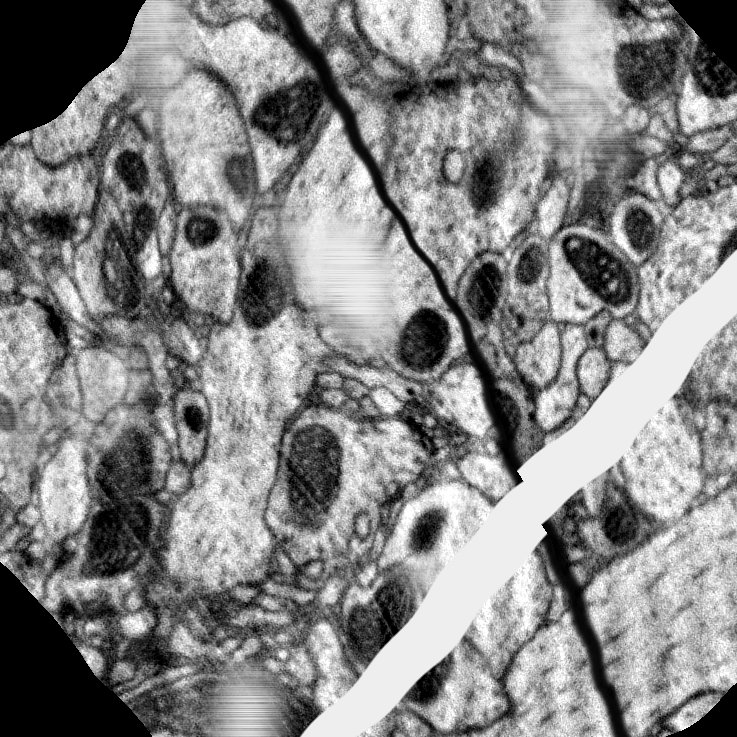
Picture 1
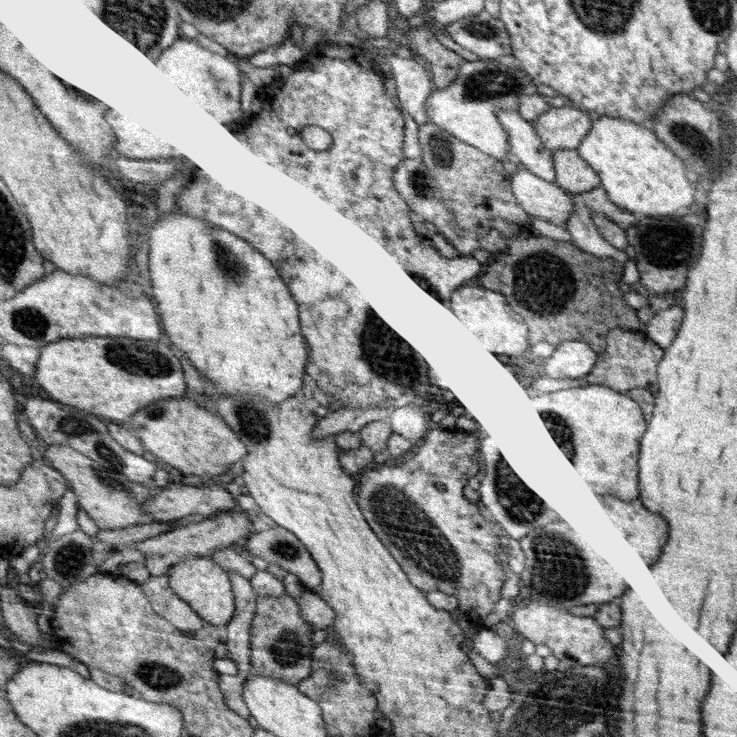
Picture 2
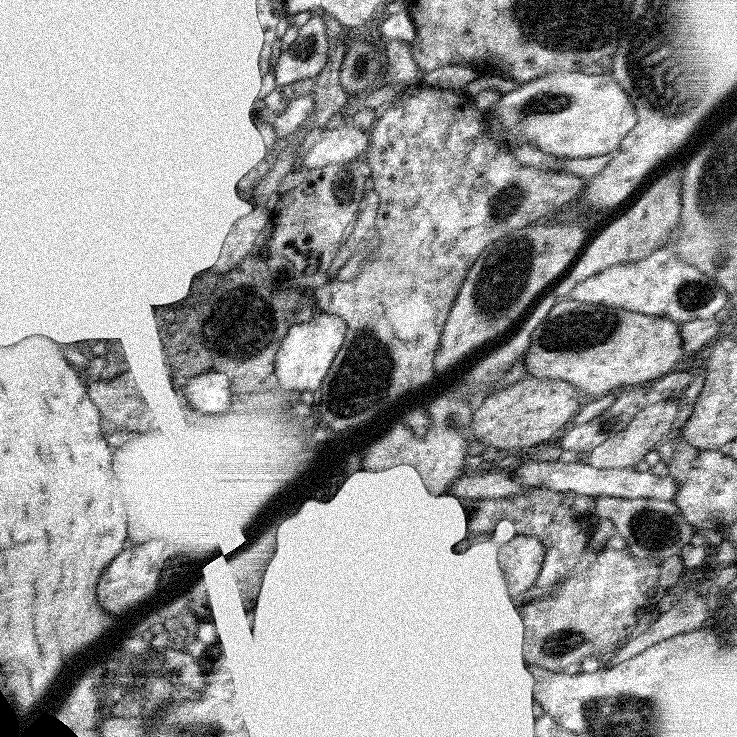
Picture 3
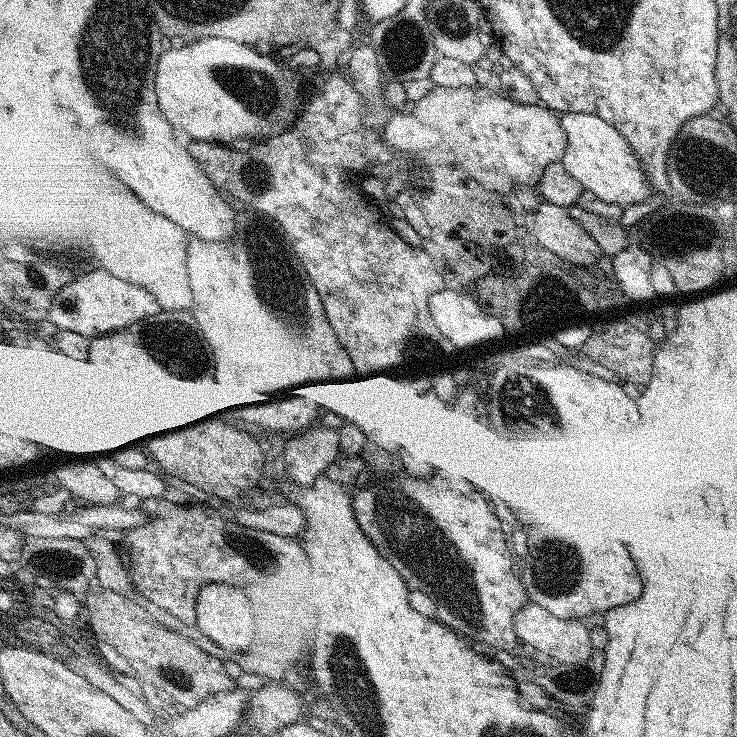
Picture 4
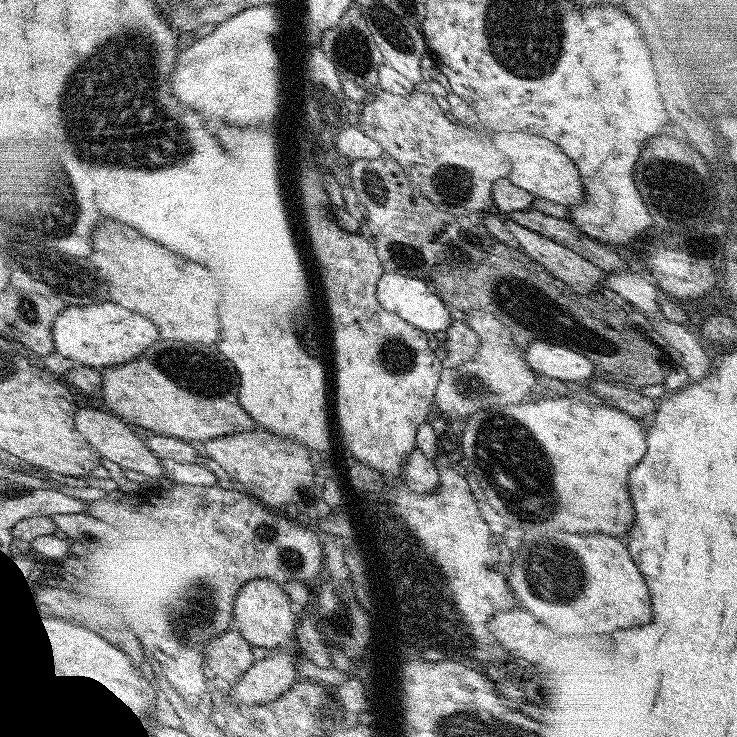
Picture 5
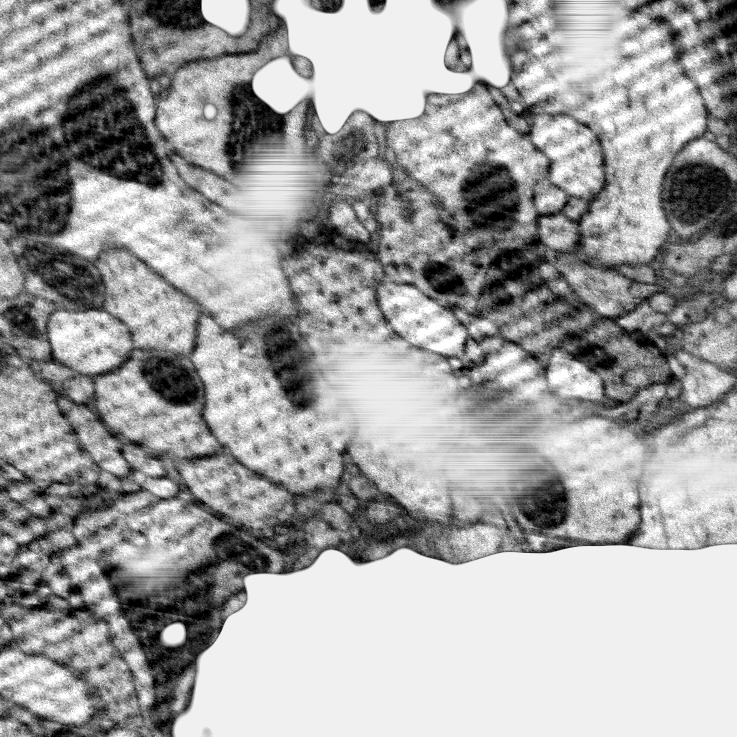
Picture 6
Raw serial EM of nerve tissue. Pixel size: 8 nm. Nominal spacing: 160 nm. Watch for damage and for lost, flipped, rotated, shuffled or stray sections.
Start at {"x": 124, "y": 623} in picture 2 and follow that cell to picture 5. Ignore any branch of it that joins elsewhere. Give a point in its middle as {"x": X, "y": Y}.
{"x": 228, "y": 657}

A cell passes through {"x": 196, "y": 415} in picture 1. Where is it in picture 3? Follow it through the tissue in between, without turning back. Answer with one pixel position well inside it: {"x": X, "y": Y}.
{"x": 549, "y": 518}

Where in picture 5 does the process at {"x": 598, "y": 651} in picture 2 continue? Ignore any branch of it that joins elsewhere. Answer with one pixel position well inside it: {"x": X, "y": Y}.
{"x": 529, "y": 639}

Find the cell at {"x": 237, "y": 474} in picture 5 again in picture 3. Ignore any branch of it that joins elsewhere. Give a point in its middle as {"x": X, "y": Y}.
{"x": 517, "y": 418}

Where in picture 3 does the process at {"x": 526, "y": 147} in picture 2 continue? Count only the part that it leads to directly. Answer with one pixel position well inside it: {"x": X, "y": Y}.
{"x": 294, "y": 113}

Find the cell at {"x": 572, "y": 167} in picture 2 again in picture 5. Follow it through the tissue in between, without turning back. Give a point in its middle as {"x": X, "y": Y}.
{"x": 511, "y": 197}

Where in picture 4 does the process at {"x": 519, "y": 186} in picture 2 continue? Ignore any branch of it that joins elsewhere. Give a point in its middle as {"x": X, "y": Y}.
{"x": 551, "y": 225}

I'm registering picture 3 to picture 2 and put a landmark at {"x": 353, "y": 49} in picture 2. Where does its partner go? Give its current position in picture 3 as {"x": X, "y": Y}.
{"x": 412, "y": 68}

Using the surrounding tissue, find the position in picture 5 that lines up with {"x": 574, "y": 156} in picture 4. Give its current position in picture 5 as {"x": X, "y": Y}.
{"x": 523, "y": 171}

